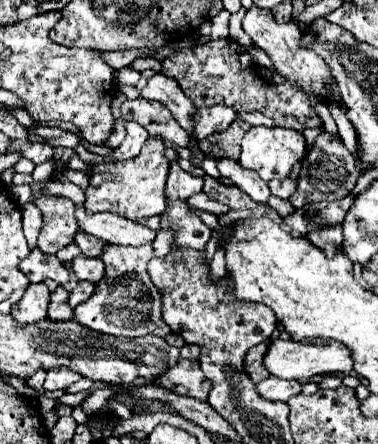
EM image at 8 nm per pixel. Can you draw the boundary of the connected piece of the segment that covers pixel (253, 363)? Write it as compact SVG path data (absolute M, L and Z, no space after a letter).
M267 338L263 344L251 348L251 350L247 352L247 356L245 356L245 370L247 370L247 374L251 376L253 382L261 382L261 380L269 378L267 368L263 368L263 352L267 352L267 348L271 346L271 344L269 344L271 340L273 340L273 338Z

